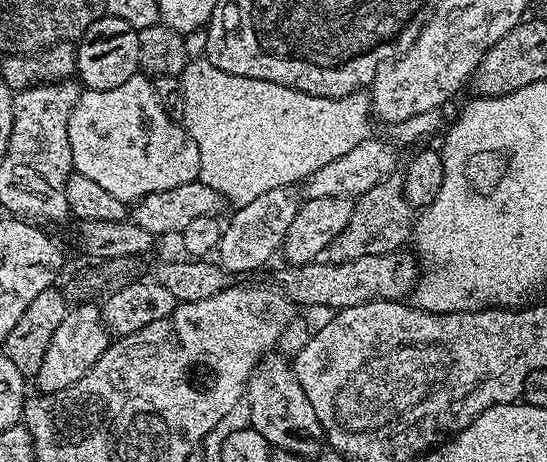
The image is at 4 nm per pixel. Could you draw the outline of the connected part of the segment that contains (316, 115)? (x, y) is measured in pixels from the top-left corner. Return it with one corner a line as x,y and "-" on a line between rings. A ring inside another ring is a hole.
207,58
189,60
179,77
184,103
182,123
190,138
194,138
194,146
198,146
198,179
227,203
229,200
232,206
254,202
254,198
258,198
258,194
266,194
266,190
297,185
314,174
314,170
322,170
326,162
342,158
342,154
354,150
354,146
370,136
370,96
364,90
338,98
311,96
278,82
262,82
258,78
226,74
215,68

